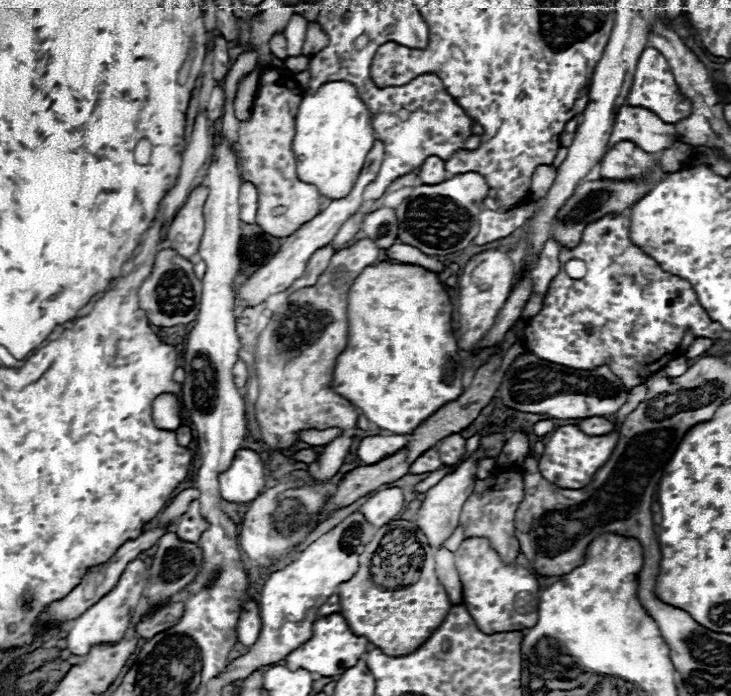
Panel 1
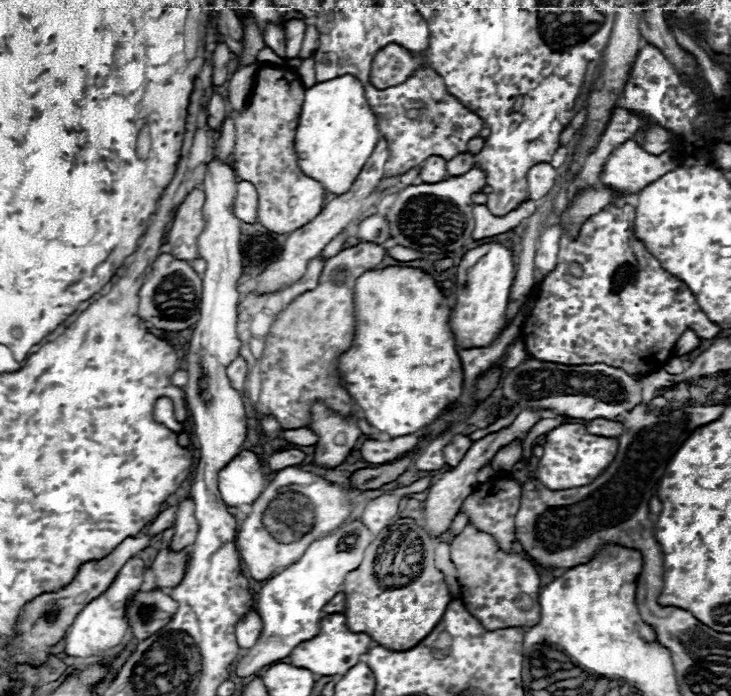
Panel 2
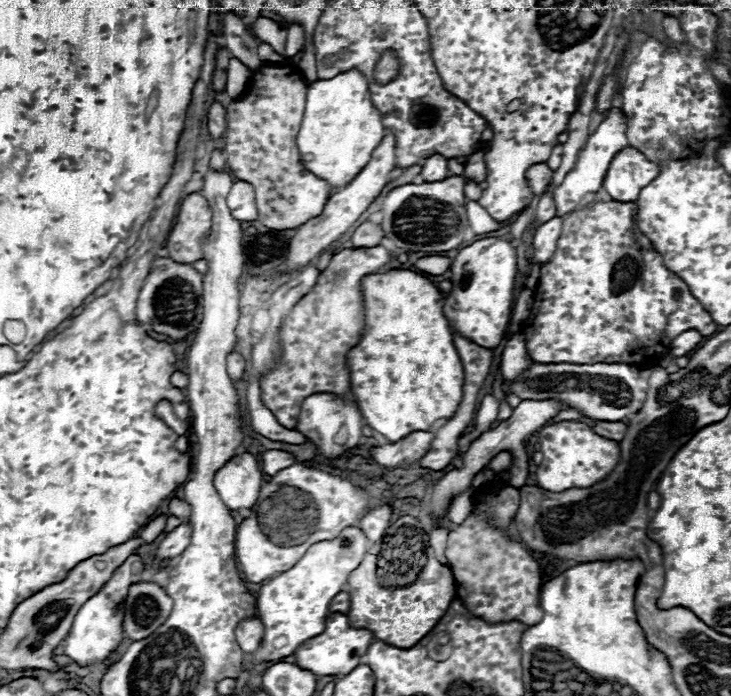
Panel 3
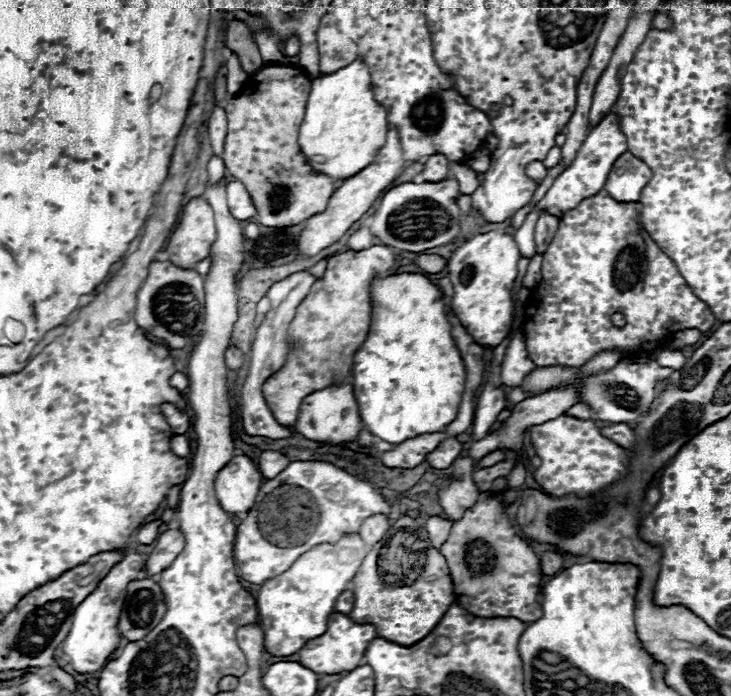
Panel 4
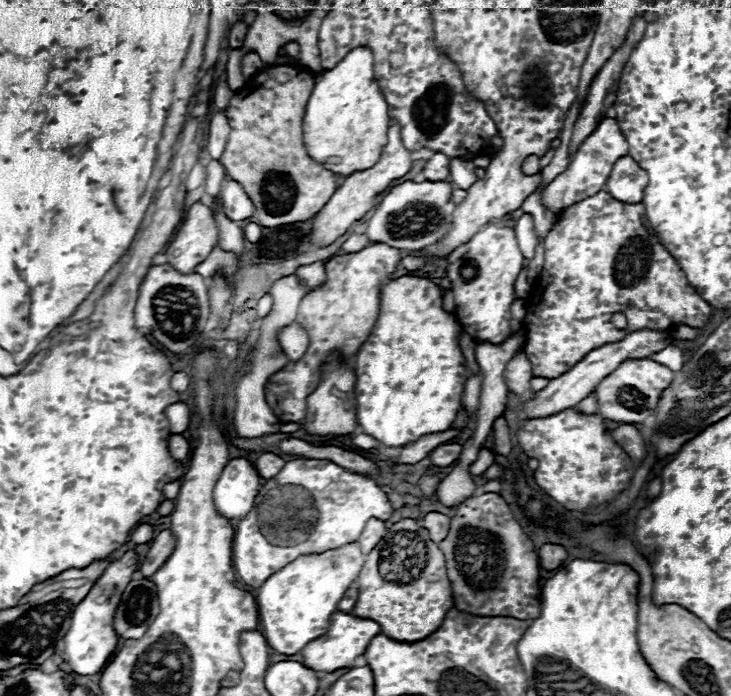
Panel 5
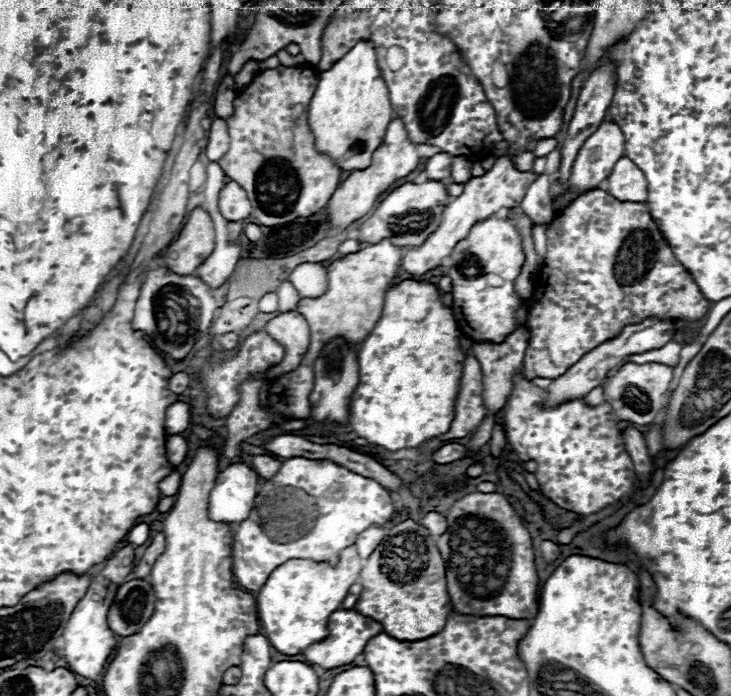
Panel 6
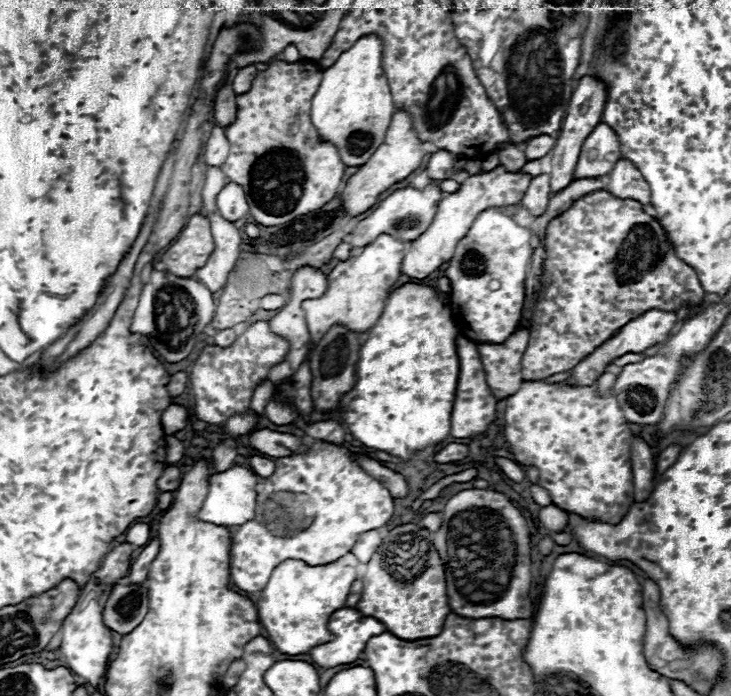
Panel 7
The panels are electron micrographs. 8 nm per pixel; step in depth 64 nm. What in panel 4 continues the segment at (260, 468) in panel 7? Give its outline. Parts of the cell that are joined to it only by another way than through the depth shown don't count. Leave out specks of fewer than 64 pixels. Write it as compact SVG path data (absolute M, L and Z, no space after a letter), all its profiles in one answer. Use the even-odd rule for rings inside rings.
M272 450L262 452L260 458L258 458L258 470L260 470L260 474L262 474L264 478L268 478L268 480L274 478L276 474L280 474L288 464L290 464L290 460L288 460L284 454L272 452Z

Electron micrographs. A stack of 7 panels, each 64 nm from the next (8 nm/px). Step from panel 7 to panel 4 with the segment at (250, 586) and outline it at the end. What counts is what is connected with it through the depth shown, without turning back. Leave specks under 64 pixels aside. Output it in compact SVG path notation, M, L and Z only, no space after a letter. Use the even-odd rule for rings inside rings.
M290 462L276 478L266 480L256 496L256 504L248 512L248 518L236 528L234 560L240 570L240 578L250 584L262 584L264 580L284 572L294 560L318 544L336 544L346 534L356 534L362 522L374 514L390 514L390 504L374 490L366 480L360 480L330 462Z

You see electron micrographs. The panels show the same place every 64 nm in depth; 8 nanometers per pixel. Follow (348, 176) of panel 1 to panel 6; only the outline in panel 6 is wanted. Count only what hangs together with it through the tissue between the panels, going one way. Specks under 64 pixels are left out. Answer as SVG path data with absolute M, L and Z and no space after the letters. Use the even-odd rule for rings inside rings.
M360 40L330 70L320 72L318 88L310 100L308 124L314 132L316 148L334 158L342 170L368 168L374 150L384 142L386 128L394 118L388 86L380 78L376 48L370 40Z

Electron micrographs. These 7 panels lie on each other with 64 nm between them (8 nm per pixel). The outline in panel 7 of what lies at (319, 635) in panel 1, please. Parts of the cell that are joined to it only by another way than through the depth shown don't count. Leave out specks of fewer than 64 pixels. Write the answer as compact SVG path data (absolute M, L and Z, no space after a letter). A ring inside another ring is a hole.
M340 608L338 612L334 612L334 616L330 616L330 632L334 632L334 640L320 644L316 648L310 650L310 656L316 664L320 664L322 668L334 668L340 664L350 664L354 660L360 658L360 654L366 648L366 642L372 636L378 636L382 632L386 632L386 626L382 622L378 622L372 616L364 616L362 612L358 612L356 608Z

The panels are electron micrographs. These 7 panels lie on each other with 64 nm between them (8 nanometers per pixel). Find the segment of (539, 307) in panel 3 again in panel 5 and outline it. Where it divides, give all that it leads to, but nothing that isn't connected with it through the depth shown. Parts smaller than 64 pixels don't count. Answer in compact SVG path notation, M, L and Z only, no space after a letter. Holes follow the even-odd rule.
M600 190L594 196L588 196L558 214L554 228L544 238L544 248L544 268L530 298L526 300L528 314L524 320L524 354L532 364L532 376L558 378L568 372L578 360L582 360L590 350L600 348L608 342L622 340L626 336L626 330L666 330L676 324L704 328L714 314L714 308L702 300L694 286L690 286L678 262L660 244L660 238L646 220L646 208L642 202L618 202L608 192ZM616 312L622 312L626 316L626 330L614 328L612 316Z

